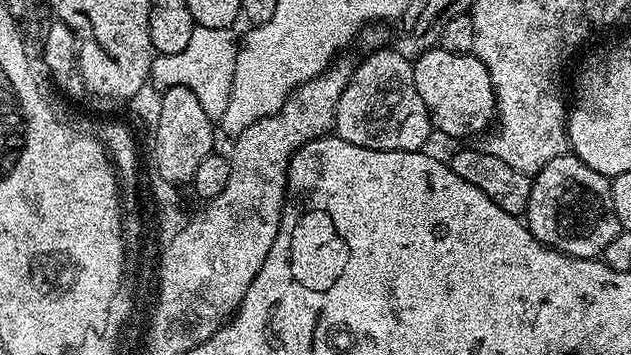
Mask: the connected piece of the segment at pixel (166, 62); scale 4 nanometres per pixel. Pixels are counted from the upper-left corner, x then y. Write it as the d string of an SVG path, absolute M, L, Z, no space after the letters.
M194 25L191 40L183 52L174 54L157 54L153 59L152 85L168 88L170 86L186 86L199 96L199 104L203 104L203 112L214 120L219 120L223 112L227 112L227 100L231 100L231 88L235 76L235 60L237 59L238 39L233 39L234 31L223 28L203 28Z

